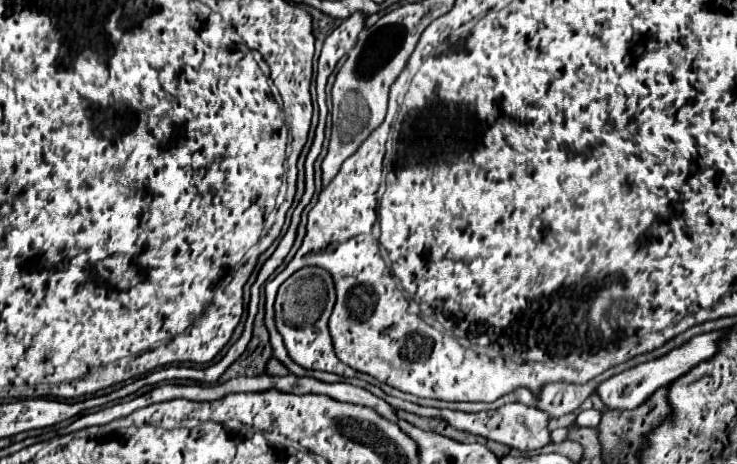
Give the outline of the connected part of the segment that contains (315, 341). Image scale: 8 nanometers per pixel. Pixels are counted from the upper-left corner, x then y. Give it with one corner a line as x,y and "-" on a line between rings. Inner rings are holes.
321,267
299,269
281,285
281,289
277,293
277,303
275,303
275,325
285,341
287,353
297,365
301,365
305,369
329,371
329,373
337,373
343,377
357,375
357,377
363,377
365,381
369,381
367,375
361,375
355,369
341,363
333,351
331,337
327,331
327,321
329,321
333,303
335,303
333,281
331,281
331,275

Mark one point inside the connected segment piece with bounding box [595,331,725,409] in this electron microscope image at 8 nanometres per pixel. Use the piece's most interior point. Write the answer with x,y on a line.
628,389

